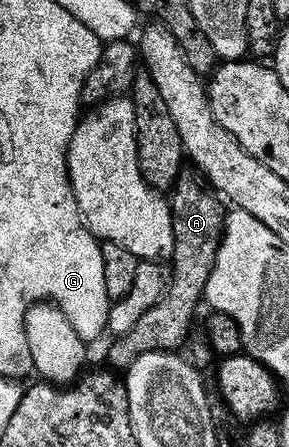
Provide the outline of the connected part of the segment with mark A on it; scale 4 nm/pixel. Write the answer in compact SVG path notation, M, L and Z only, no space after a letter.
M189 170L178 174L178 183L169 197L172 214L172 250L168 257L168 283L162 297L140 315L132 330L119 335L110 348L109 367L114 370L126 370L136 358L148 351L173 352L181 349L191 335L190 323L194 320L194 311L198 303L203 303L208 286L208 278L212 274L212 266L216 262L218 243L222 240L224 223L223 201L217 195L206 196L206 192L194 181Z

